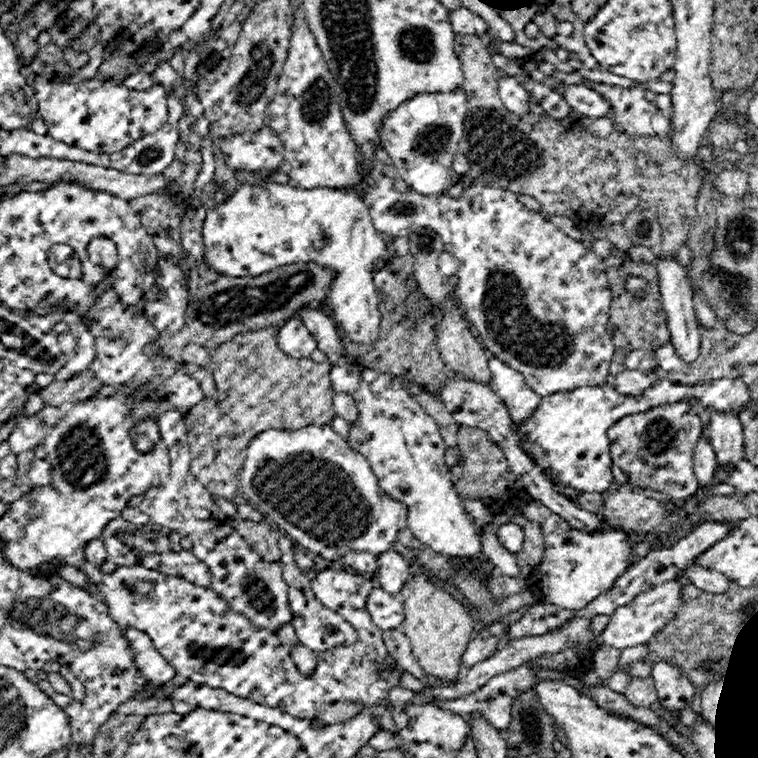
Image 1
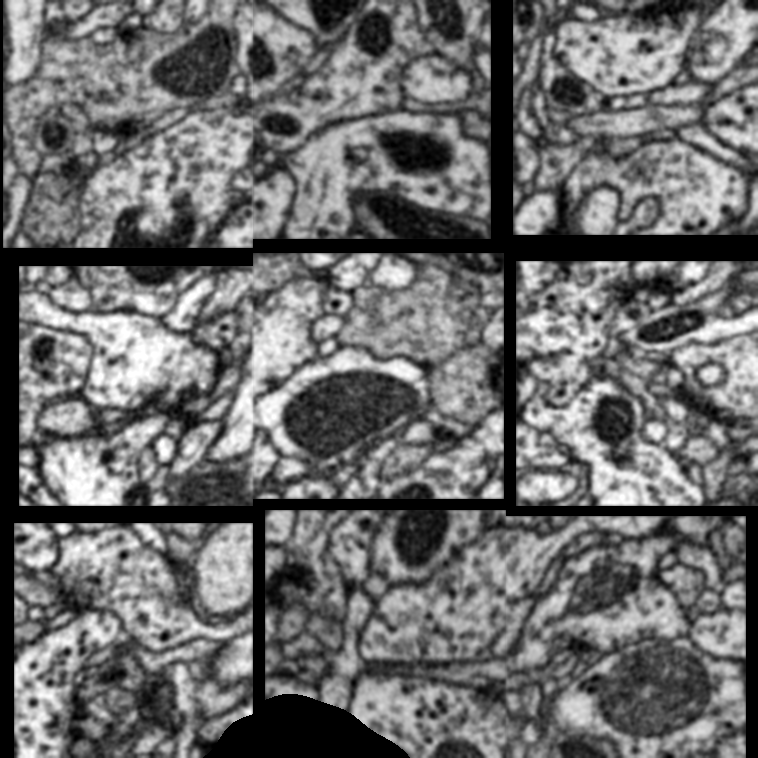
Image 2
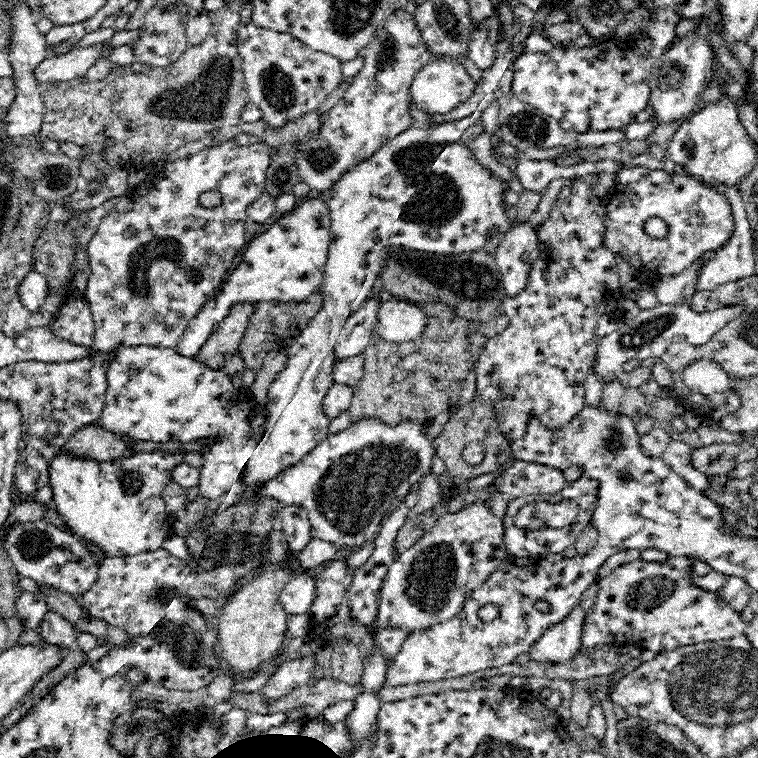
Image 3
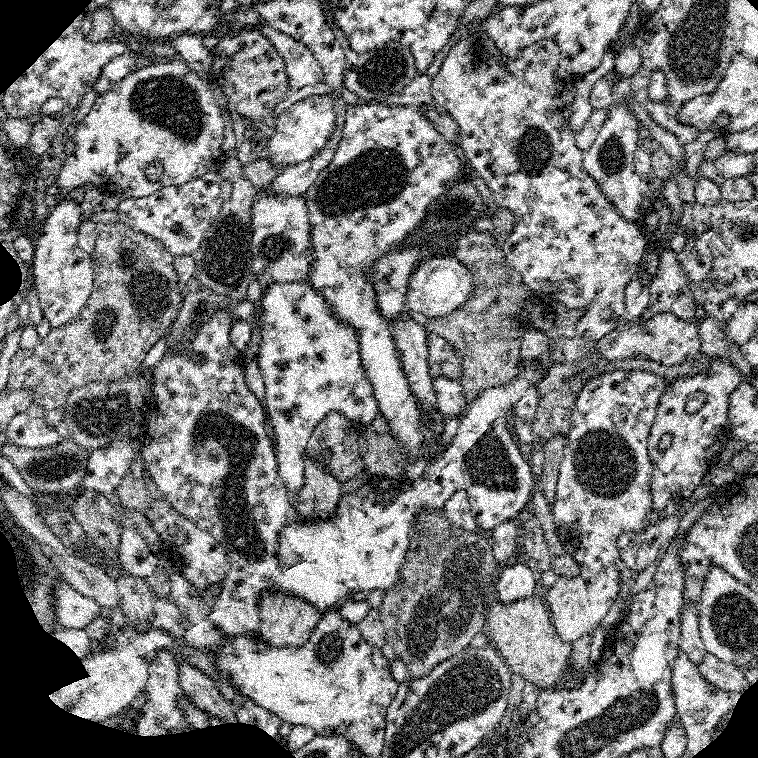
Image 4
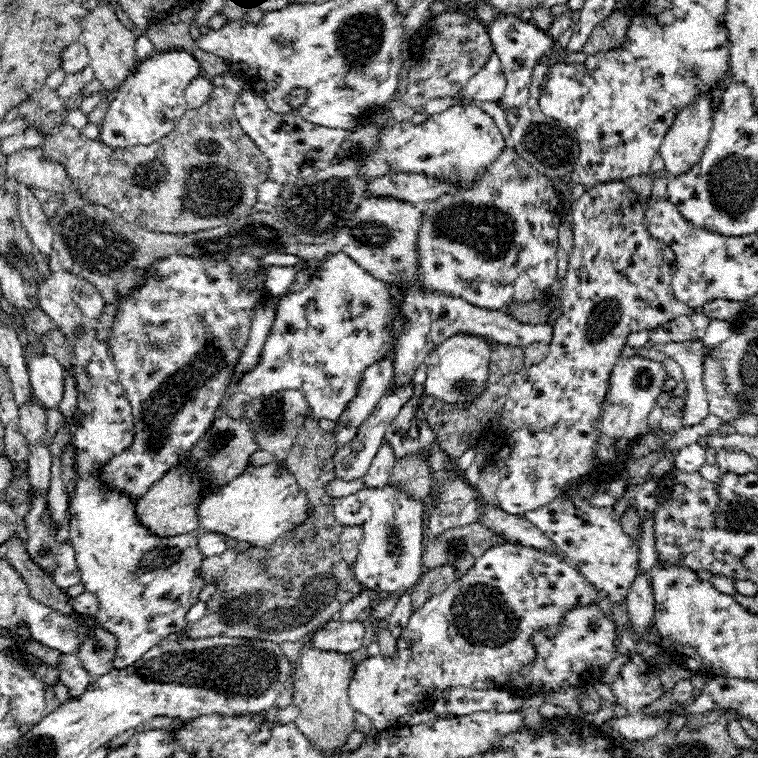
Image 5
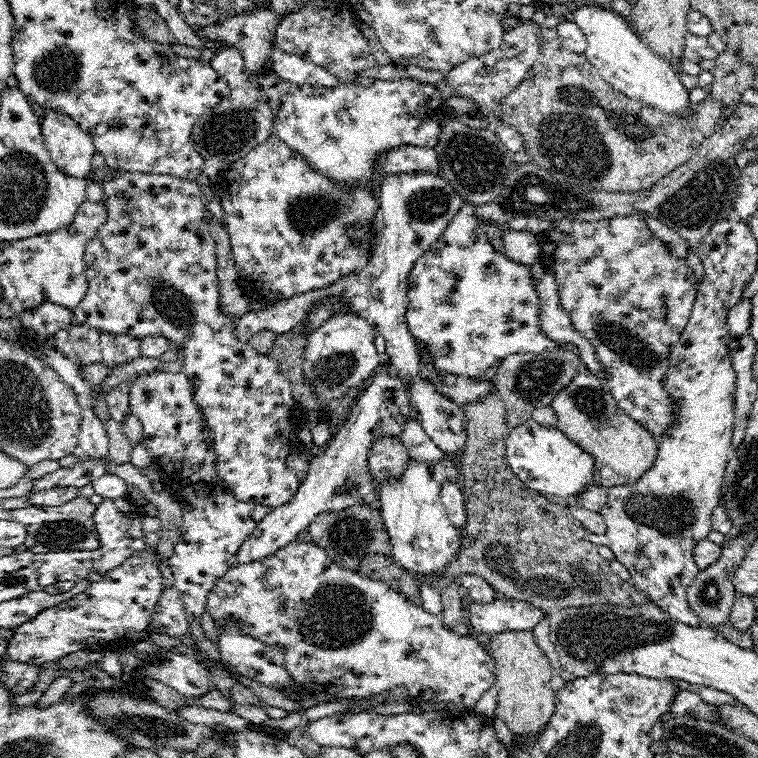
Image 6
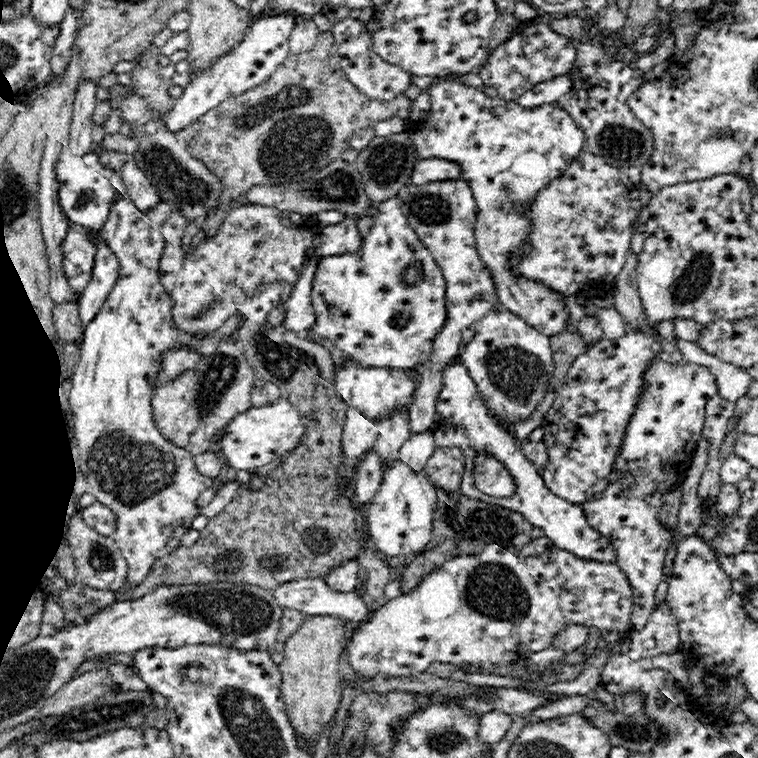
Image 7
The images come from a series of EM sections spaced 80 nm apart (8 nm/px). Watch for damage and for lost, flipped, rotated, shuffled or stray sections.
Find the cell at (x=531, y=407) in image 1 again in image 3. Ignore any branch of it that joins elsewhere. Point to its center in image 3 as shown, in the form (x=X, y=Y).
(x=285, y=265)

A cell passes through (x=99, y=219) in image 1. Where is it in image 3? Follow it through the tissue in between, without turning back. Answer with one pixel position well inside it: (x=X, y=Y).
(x=697, y=218)

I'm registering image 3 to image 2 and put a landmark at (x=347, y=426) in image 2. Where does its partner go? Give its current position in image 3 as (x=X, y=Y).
(x=370, y=497)

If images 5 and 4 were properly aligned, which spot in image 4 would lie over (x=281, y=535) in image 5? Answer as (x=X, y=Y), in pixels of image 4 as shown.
(x=395, y=556)

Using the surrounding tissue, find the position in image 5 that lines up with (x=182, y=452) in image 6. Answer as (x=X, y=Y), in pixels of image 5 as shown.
(x=613, y=439)

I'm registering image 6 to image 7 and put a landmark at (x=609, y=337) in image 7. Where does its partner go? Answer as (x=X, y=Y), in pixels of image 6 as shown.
(x=243, y=344)

